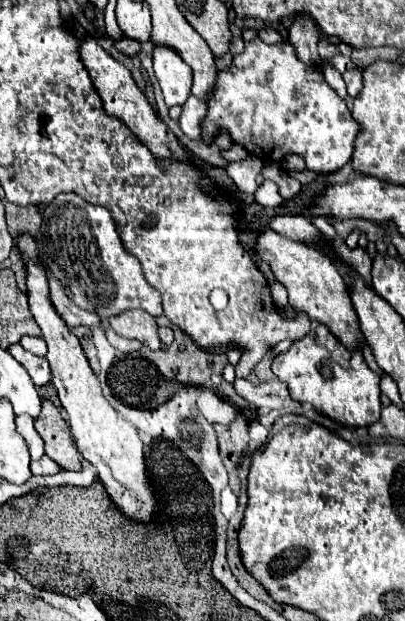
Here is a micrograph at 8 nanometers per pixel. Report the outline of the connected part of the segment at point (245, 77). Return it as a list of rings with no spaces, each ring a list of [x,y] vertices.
[[[259,38],[247,42],[245,52],[233,58],[231,68],[219,72],[215,94],[207,106],[207,118],[203,120],[205,142],[213,142],[217,128],[227,128],[235,144],[241,144],[249,154],[263,162],[281,162],[283,156],[295,152],[305,158],[307,168],[313,172],[337,172],[351,160],[357,126],[345,106],[345,100],[329,88],[319,66],[299,62],[289,42],[279,46],[269,46]]]

